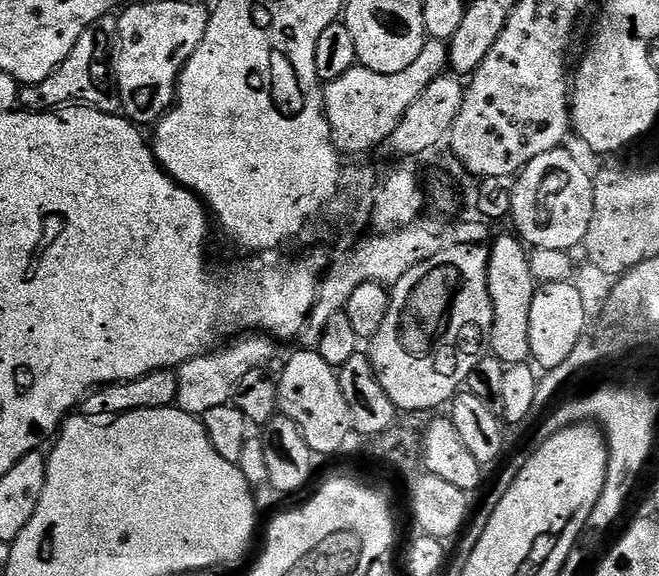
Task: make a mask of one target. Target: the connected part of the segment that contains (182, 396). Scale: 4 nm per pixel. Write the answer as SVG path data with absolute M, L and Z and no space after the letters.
M250 334L236 343L230 350L204 353L198 358L184 361L178 367L178 398L175 405L184 413L200 418L217 406L231 403L235 399L238 383L245 374L268 365L278 348L277 343L266 334Z

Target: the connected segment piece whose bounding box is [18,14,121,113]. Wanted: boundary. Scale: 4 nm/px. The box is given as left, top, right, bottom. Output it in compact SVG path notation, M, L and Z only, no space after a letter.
M109 14L90 25L82 38L78 38L74 50L70 50L66 62L62 62L62 66L58 66L50 78L21 87L19 107L29 112L50 112L65 106L87 106L100 112L119 113L120 91L116 89L114 79L116 22L117 17Z

